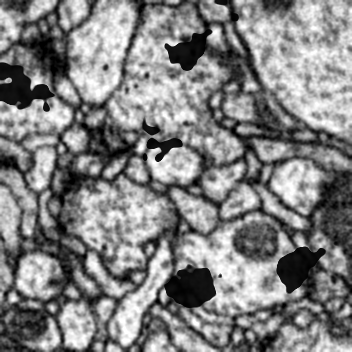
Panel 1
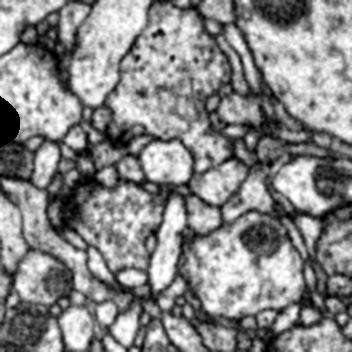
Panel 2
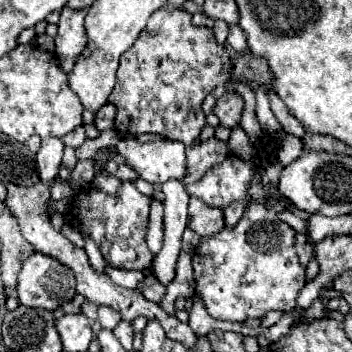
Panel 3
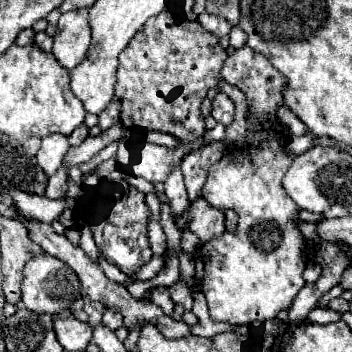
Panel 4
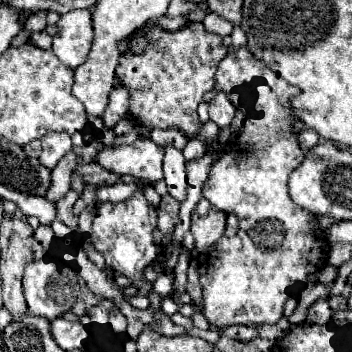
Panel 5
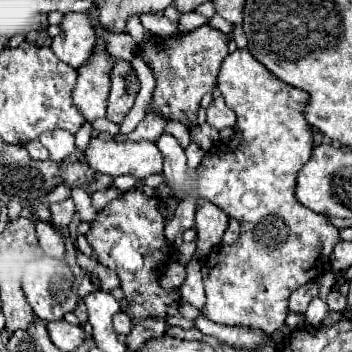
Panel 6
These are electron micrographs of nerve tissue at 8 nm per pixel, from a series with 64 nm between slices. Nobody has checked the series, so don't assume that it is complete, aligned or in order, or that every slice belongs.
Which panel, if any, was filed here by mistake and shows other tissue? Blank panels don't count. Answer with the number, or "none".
none

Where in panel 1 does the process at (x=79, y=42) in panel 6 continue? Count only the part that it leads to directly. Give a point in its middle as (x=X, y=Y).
(x=75, y=8)

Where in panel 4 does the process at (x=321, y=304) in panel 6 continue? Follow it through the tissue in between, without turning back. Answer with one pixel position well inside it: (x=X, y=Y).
(x=321, y=316)

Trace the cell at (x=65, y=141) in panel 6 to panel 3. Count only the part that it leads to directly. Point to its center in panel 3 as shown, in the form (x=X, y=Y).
(x=49, y=159)

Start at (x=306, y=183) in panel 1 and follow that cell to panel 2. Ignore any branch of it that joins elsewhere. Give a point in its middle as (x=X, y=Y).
(x=314, y=186)

